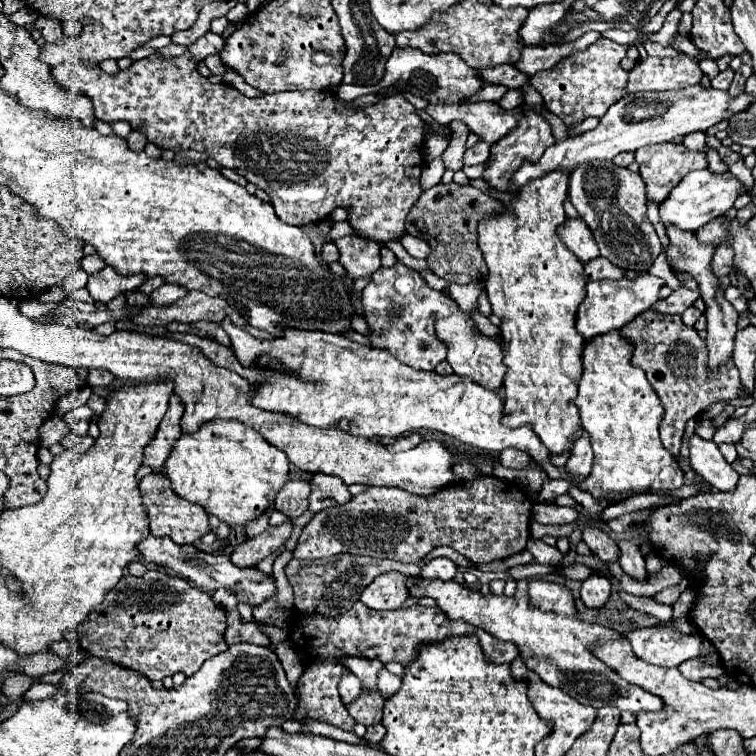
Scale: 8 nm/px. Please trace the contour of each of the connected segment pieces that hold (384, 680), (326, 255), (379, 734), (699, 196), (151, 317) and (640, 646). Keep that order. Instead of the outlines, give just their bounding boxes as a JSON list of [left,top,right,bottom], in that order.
[[377,667,401,697],[321,241,339,265],[365,723,385,747],[659,169,747,231],[131,291,247,327],[627,627,720,667]]

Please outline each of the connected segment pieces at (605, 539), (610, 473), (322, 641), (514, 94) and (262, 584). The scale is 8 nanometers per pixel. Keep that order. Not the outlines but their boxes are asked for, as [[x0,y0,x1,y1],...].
[[583,527,619,561],[575,331,683,497],[289,603,517,731],[497,89,523,109],[139,535,275,607]]

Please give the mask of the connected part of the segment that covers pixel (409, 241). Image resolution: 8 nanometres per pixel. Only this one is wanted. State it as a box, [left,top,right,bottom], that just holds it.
[401,233,429,259]

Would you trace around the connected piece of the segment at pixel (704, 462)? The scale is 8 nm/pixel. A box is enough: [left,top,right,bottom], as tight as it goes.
[691,437,739,491]

